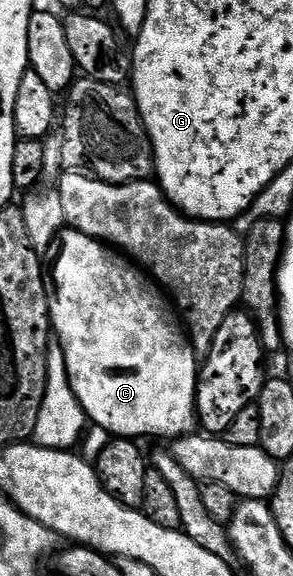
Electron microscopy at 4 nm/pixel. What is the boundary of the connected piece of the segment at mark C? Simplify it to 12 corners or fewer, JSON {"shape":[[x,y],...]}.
{"shape":[[66,227],[49,322],[86,417],[188,436],[199,356],[134,261]]}

